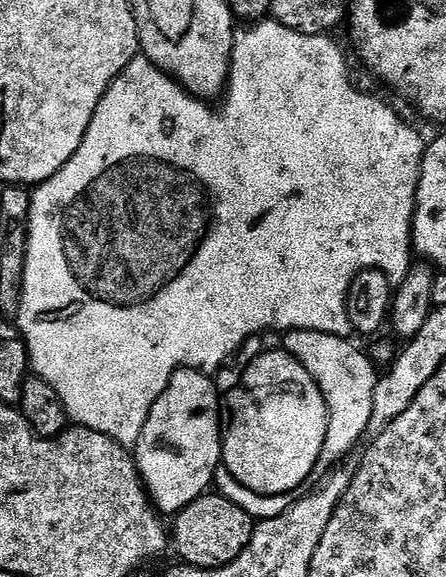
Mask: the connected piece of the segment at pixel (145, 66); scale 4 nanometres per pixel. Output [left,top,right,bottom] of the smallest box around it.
[16,18,424,450]

